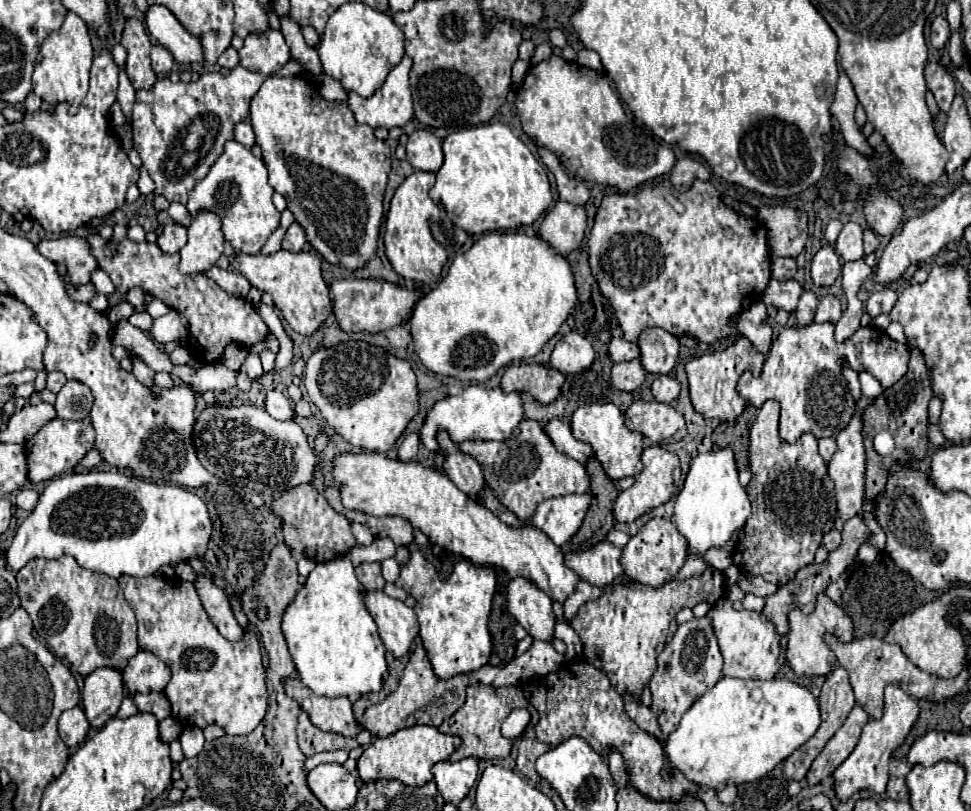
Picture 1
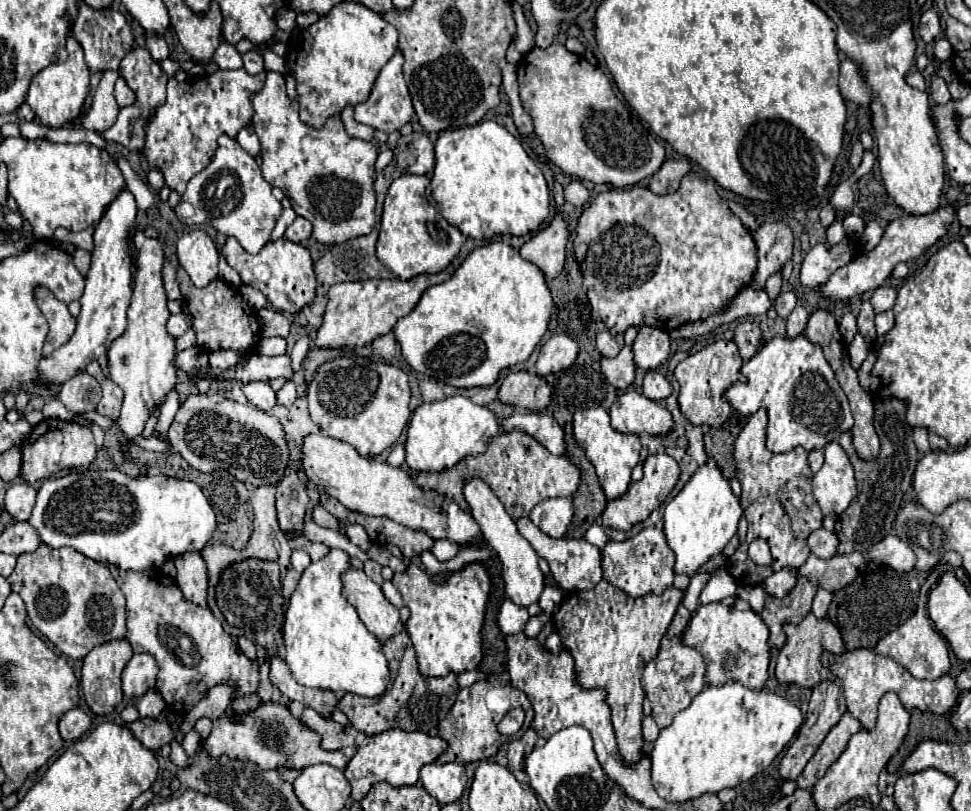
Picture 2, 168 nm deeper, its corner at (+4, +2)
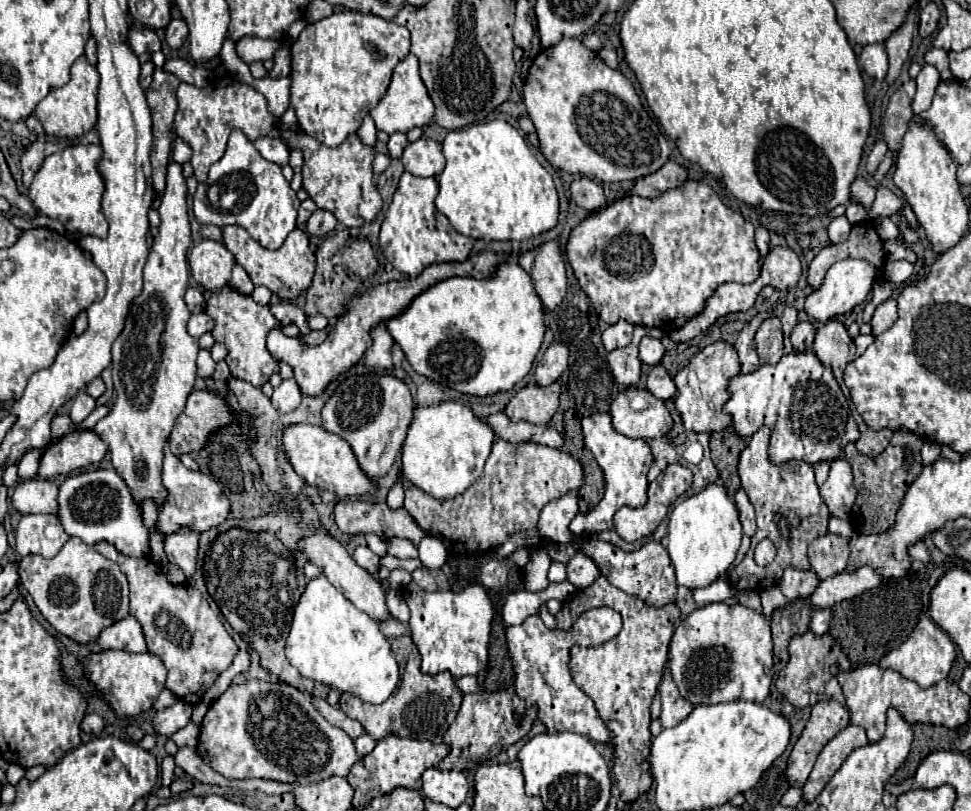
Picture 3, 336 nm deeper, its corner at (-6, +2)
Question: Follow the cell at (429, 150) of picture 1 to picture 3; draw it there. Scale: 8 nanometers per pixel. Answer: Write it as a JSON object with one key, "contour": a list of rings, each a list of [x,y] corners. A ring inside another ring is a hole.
{"contour":[[[420,138],[406,146],[402,156],[404,168],[414,176],[432,176],[436,178],[444,168],[442,146],[430,138]]]}

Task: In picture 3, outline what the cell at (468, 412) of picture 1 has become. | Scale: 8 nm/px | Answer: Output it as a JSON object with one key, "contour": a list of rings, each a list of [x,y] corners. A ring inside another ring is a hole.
{"contour":[[[460,402],[416,408],[402,442],[402,476],[436,500],[450,500],[464,494],[480,478],[492,442],[492,428],[482,424],[474,412]]]}

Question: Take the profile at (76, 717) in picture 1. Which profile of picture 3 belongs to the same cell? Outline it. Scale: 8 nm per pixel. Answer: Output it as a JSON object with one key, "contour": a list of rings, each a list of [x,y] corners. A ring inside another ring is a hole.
{"contour":[[[86,714],[84,720],[82,720],[82,730],[84,730],[86,734],[98,736],[98,734],[104,730],[104,720],[102,720],[98,714]]]}

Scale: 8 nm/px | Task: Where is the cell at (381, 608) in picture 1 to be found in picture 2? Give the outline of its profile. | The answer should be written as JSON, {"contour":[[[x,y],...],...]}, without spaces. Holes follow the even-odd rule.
{"contour":[[[346,570],[342,582],[346,600],[356,608],[360,620],[366,624],[368,632],[378,638],[378,642],[386,642],[404,630],[398,608],[384,598],[382,588],[368,580],[364,570]]]}

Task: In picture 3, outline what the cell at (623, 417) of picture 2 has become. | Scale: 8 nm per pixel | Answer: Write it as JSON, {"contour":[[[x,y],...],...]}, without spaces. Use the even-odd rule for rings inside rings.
{"contour":[[[644,388],[618,392],[610,406],[610,416],[614,430],[628,438],[662,438],[672,428],[672,418],[664,402]]]}

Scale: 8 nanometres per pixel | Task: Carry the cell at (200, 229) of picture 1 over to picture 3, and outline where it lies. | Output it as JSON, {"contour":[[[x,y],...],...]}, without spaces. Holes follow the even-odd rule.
{"contour":[[[202,240],[192,246],[188,254],[188,264],[192,278],[210,292],[222,290],[230,284],[230,274],[234,262],[234,254],[222,244],[214,240]]]}

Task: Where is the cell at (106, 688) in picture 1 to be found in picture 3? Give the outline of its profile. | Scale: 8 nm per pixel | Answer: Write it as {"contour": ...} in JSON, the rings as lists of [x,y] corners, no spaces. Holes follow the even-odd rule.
{"contour":[[[128,614],[122,620],[114,622],[100,634],[100,650],[128,650],[128,652],[146,652],[146,640],[142,634],[140,622]]]}

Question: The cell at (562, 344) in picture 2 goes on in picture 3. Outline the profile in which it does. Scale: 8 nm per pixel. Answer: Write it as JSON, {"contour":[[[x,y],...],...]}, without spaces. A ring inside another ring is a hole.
{"contour":[[[550,344],[542,356],[542,360],[536,366],[534,378],[538,386],[548,386],[552,382],[556,382],[562,372],[568,368],[568,352],[564,344]]]}

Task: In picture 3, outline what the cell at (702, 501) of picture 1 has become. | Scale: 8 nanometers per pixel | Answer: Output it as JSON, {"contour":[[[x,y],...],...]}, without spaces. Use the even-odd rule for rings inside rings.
{"contour":[[[718,482],[708,484],[700,494],[690,496],[676,504],[668,522],[668,554],[676,568],[678,586],[690,590],[706,588],[722,578],[734,564],[740,548],[742,526],[738,520],[738,508],[726,494],[726,488]]]}

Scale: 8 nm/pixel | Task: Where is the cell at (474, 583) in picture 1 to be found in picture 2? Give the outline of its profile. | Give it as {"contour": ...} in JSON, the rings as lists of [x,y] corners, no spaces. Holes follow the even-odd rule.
{"contour":[[[414,562],[408,564],[406,572],[396,572],[392,578],[392,584],[400,590],[404,604],[410,608],[410,618],[406,622],[406,630],[410,634],[410,640],[416,650],[418,668],[424,676],[446,676],[450,672],[460,674],[466,670],[476,670],[482,660],[482,622],[486,612],[486,600],[490,594],[490,574],[488,570],[478,564],[466,564],[464,568],[456,570],[446,584],[434,584],[428,574]]]}

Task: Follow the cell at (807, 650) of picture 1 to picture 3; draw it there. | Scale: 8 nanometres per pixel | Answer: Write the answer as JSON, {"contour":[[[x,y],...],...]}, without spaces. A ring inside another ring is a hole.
{"contour":[[[812,632],[794,636],[788,646],[788,652],[790,652],[790,662],[778,674],[778,680],[776,680],[776,690],[784,696],[784,700],[788,700],[794,708],[814,706],[816,702],[824,702],[824,700],[838,700],[840,704],[844,704],[840,684],[830,674],[830,666],[838,664],[838,668],[846,672],[846,670],[850,670],[850,662],[846,660],[840,646],[828,634],[820,636],[820,638],[814,636]]]}

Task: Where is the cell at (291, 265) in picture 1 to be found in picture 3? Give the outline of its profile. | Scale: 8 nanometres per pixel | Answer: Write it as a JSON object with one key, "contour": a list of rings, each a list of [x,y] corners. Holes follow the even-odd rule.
{"contour":[[[236,224],[222,228],[222,242],[234,254],[236,262],[248,272],[250,280],[256,286],[266,286],[278,298],[294,300],[300,292],[310,288],[310,280],[314,276],[314,252],[308,246],[308,236],[300,228],[292,230],[278,250],[262,248],[242,226]]]}

